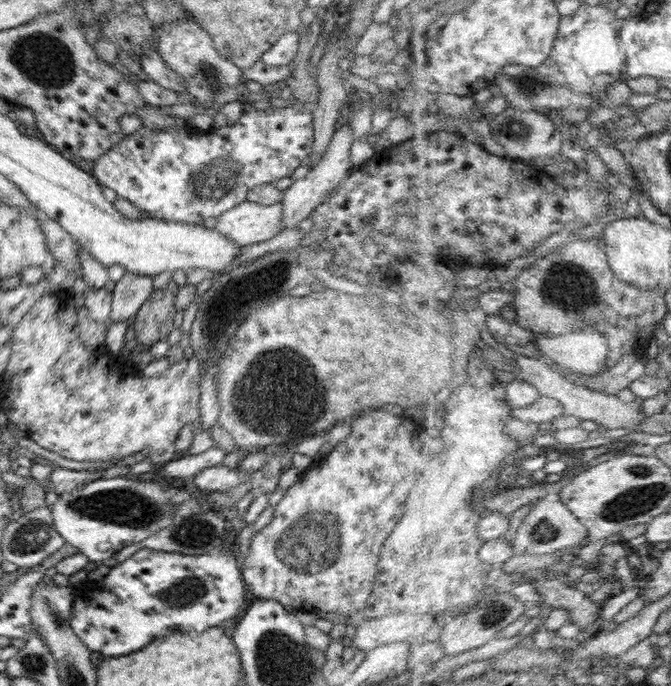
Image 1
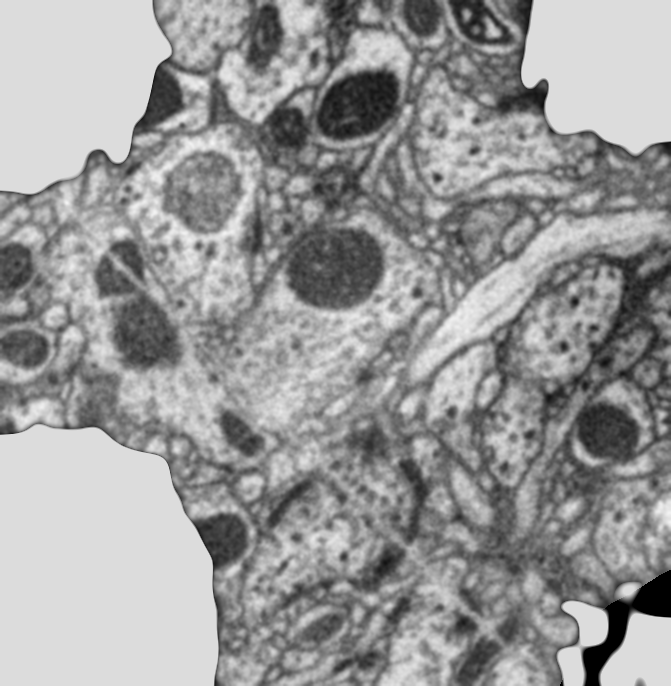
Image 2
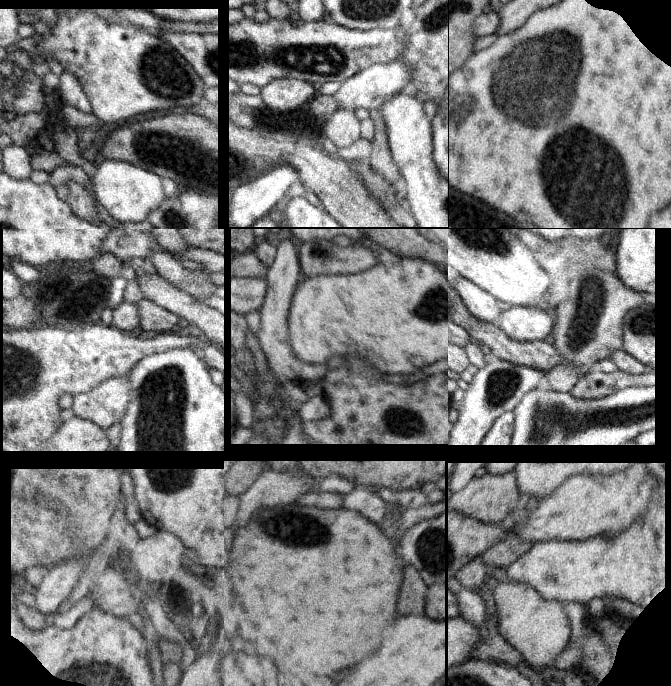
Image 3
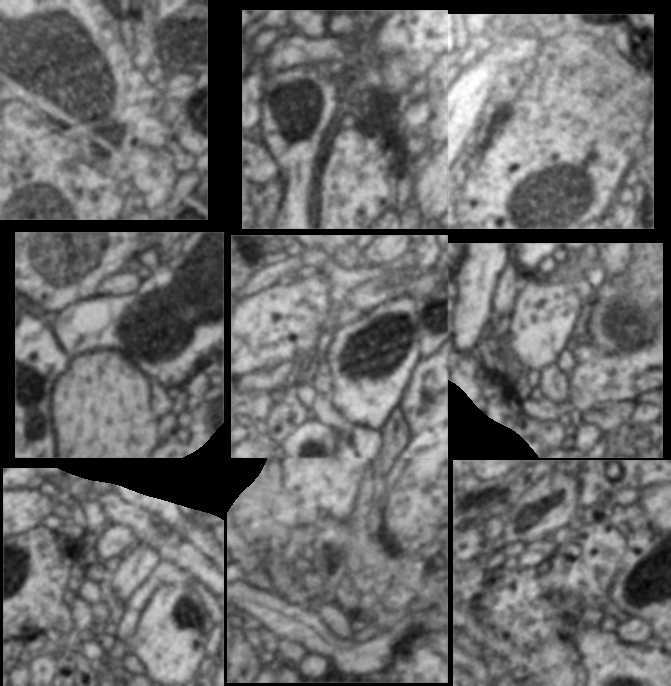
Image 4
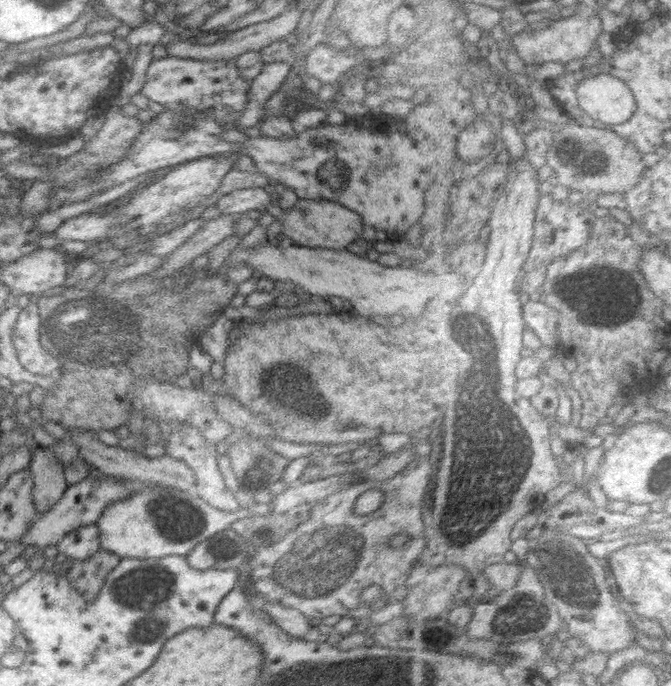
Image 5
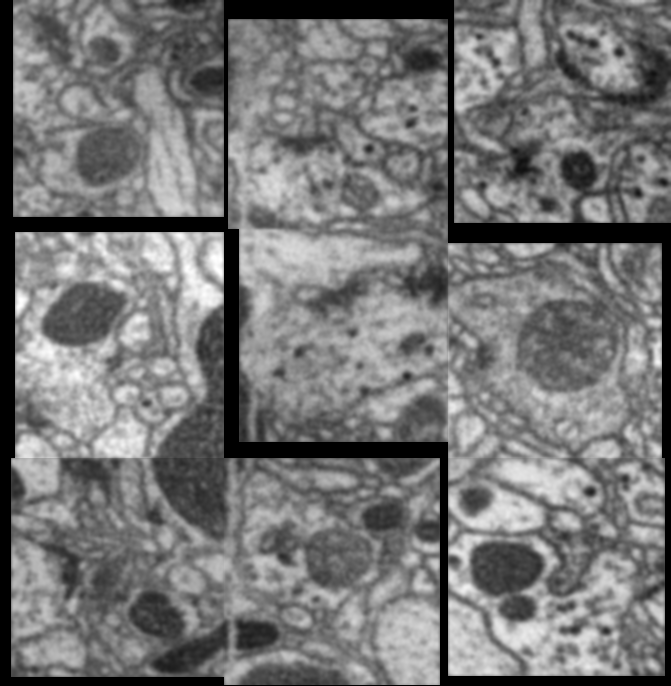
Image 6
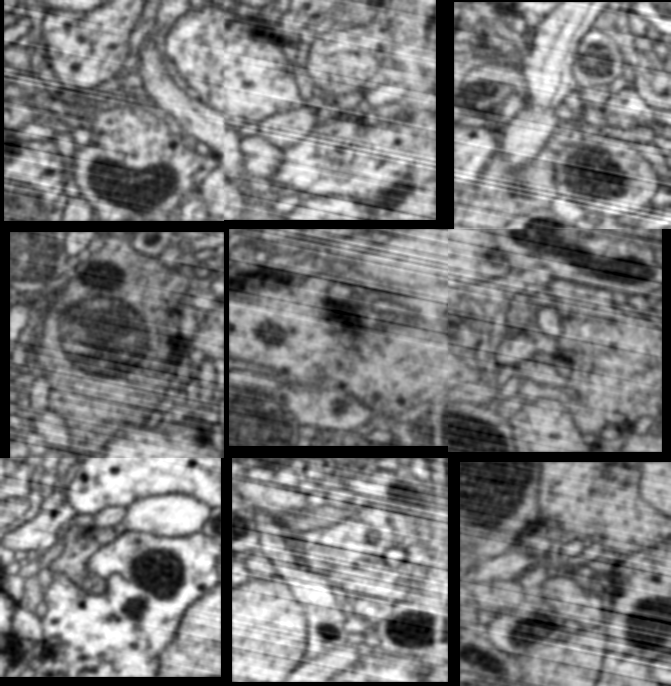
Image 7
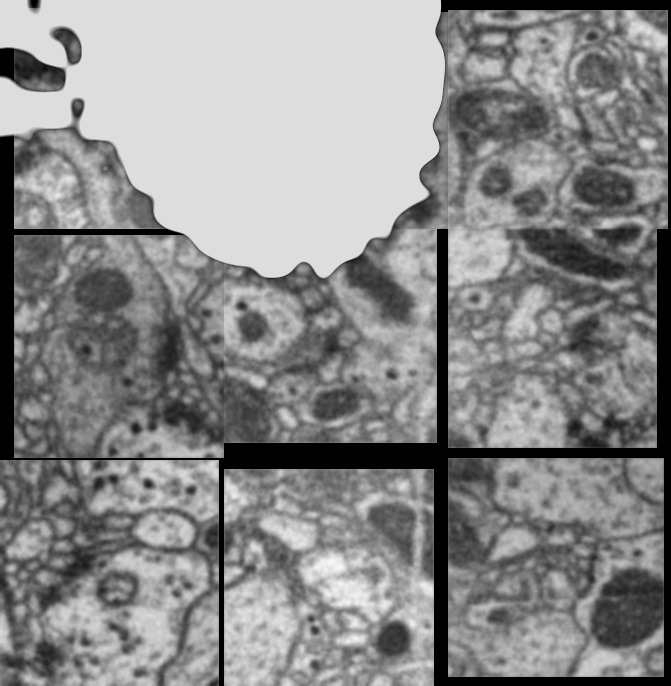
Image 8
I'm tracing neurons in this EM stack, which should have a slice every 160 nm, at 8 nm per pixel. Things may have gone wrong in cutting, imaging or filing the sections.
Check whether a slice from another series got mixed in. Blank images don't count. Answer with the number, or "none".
3

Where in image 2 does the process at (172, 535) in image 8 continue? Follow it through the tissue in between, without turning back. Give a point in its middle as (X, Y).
(358, 101)

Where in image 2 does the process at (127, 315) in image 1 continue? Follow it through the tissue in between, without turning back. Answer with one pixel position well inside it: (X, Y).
(514, 235)

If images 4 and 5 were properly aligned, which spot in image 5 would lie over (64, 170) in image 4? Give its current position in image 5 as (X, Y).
(388, 537)

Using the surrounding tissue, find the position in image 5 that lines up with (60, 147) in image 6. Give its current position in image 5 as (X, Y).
(632, 150)

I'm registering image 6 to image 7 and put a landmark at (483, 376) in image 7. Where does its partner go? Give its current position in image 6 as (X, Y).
(192, 385)

